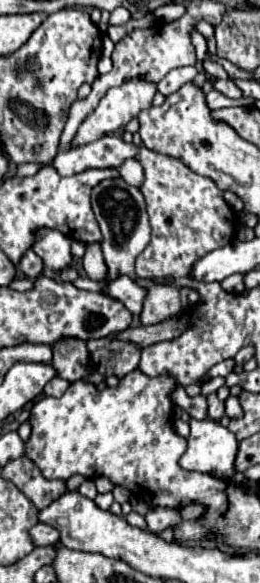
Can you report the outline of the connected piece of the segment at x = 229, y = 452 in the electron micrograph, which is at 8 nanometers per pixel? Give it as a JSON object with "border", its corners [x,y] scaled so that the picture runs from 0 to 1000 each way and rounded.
{"border":[[[735,720],[735,744],[719,772],[688,799],[735,810],[788,810],[835,820],[888,820],[904,813],[896,792],[912,782],[912,751],[827,720]]]}

